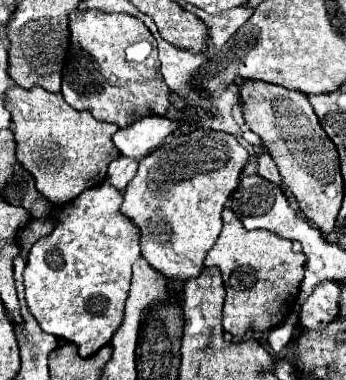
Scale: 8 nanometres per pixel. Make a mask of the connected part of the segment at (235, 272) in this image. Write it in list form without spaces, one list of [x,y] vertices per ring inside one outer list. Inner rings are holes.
[[[227,206],[223,210],[223,230],[205,258],[205,266],[217,266],[223,274],[225,304],[223,328],[237,338],[257,332],[269,332],[279,326],[295,308],[305,270],[305,256],[293,252],[291,240],[265,230],[245,230],[241,220]]]

